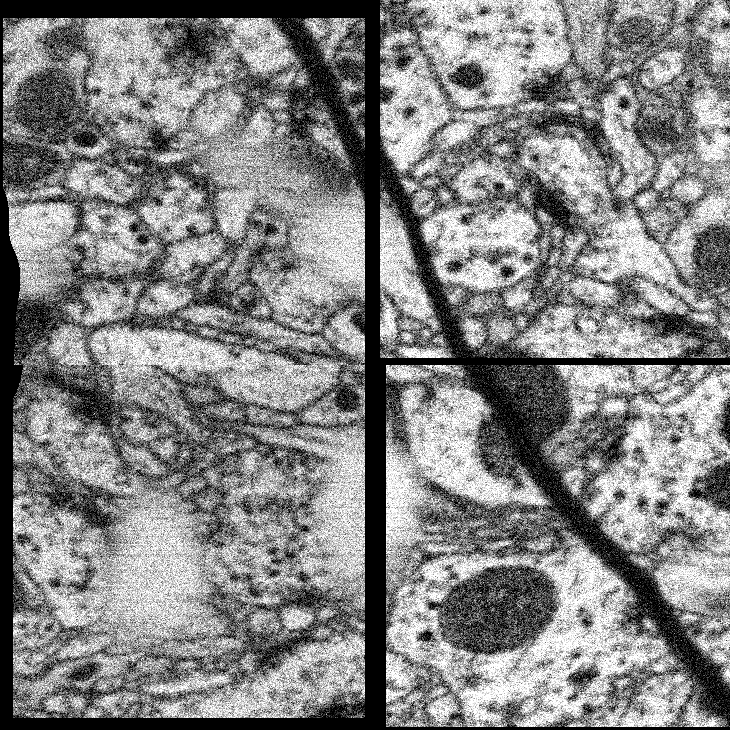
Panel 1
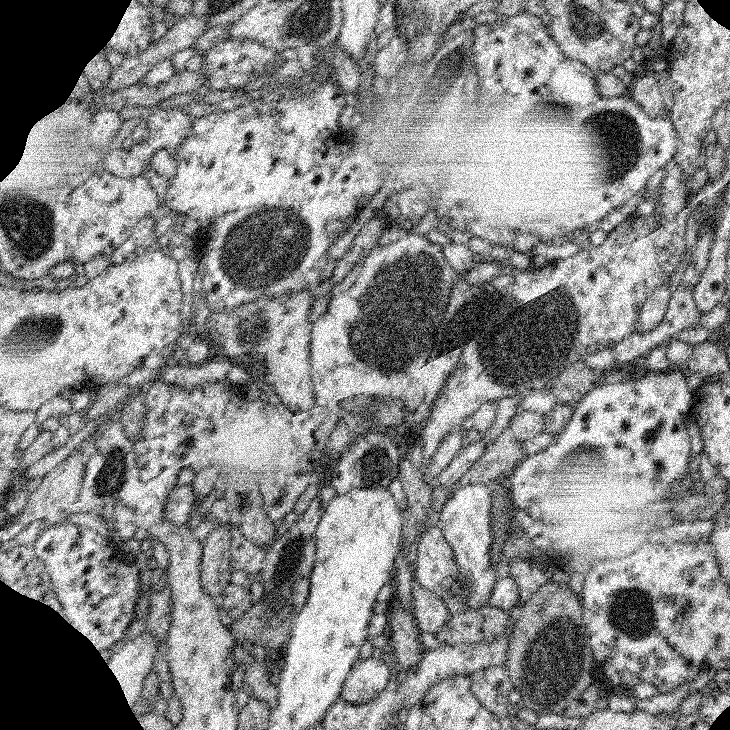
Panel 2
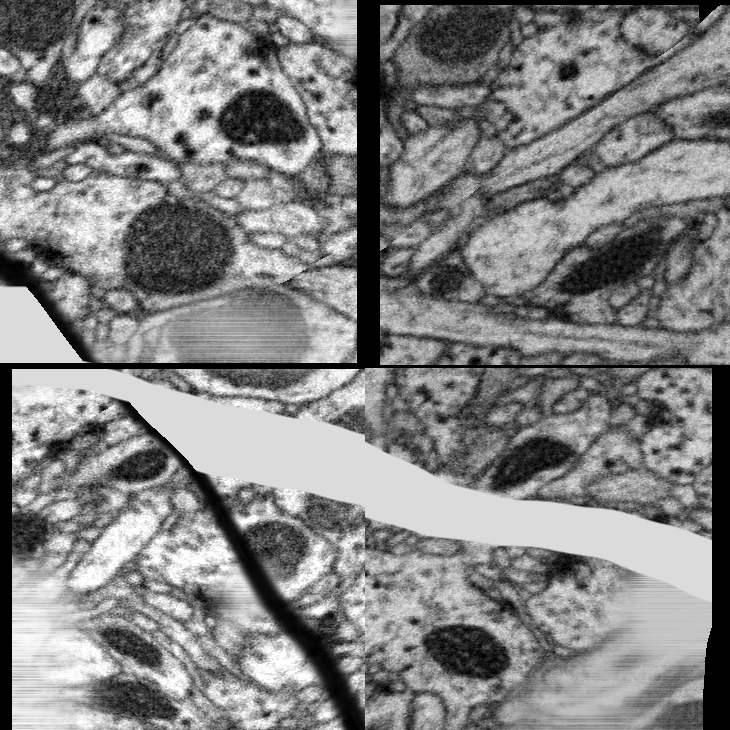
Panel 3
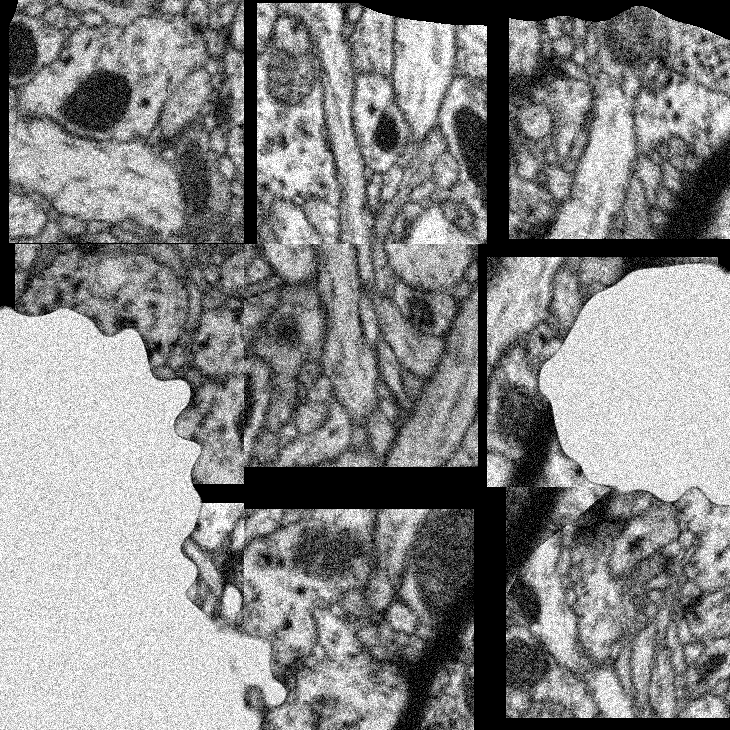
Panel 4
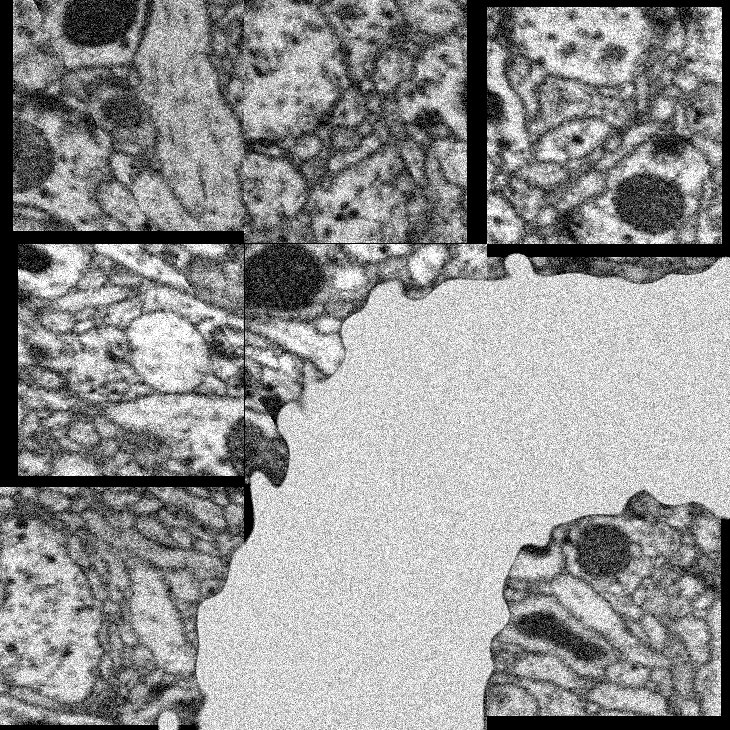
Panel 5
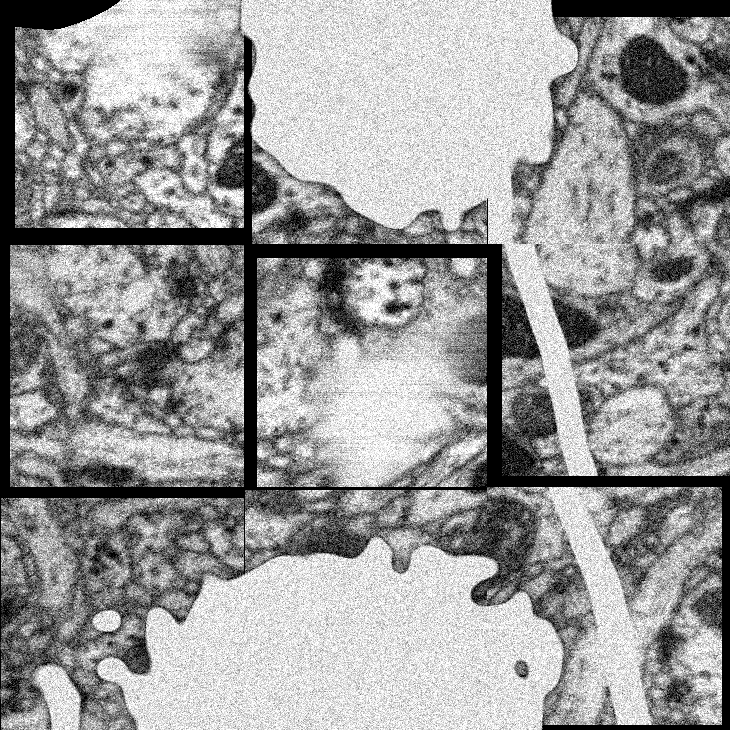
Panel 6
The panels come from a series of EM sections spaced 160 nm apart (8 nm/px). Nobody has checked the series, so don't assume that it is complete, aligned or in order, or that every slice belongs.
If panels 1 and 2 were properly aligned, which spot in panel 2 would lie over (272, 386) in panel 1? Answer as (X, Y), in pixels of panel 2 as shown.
(345, 528)

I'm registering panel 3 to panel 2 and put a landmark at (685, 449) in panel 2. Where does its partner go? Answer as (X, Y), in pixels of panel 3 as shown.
(175, 50)

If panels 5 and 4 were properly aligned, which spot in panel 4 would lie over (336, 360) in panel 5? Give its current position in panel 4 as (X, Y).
(373, 401)

